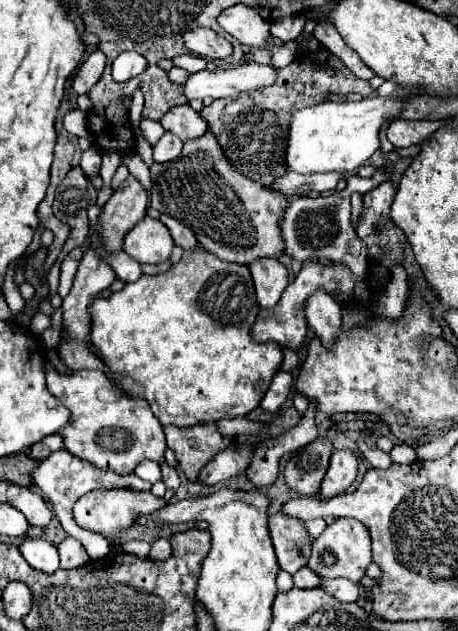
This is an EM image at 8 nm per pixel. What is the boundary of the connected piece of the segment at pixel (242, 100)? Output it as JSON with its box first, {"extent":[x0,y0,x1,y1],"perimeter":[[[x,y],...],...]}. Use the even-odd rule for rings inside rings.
{"extent":[200,48,374,188],"perimeter":[[[320,48],[316,52],[300,54],[292,64],[277,69],[276,84],[270,88],[260,88],[256,92],[244,92],[236,98],[214,100],[210,106],[200,110],[200,116],[208,124],[208,130],[216,136],[230,164],[252,178],[264,188],[272,188],[276,178],[286,174],[288,166],[284,162],[284,152],[288,146],[288,126],[296,110],[320,104],[328,94],[350,94],[358,92],[362,96],[372,96],[374,90],[366,80],[356,78],[338,56]]]}

